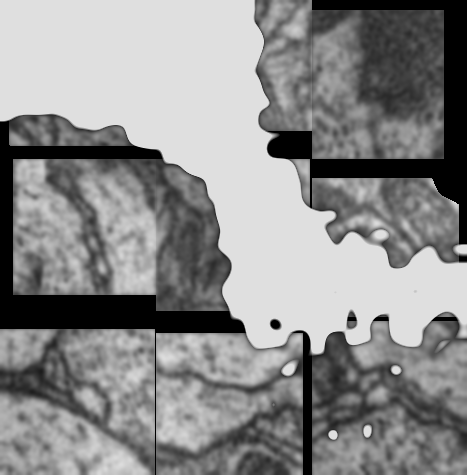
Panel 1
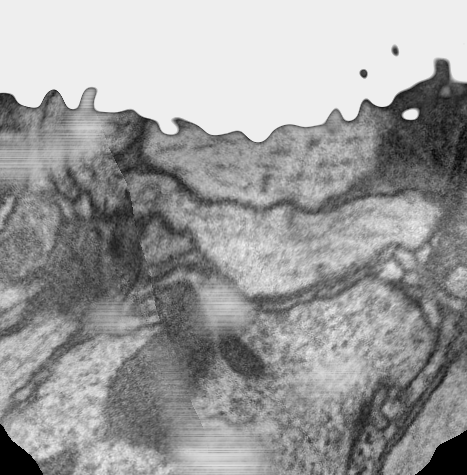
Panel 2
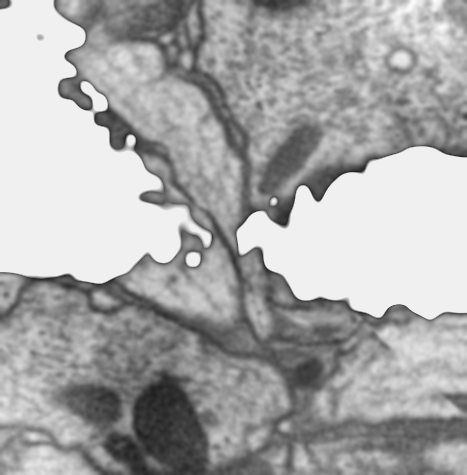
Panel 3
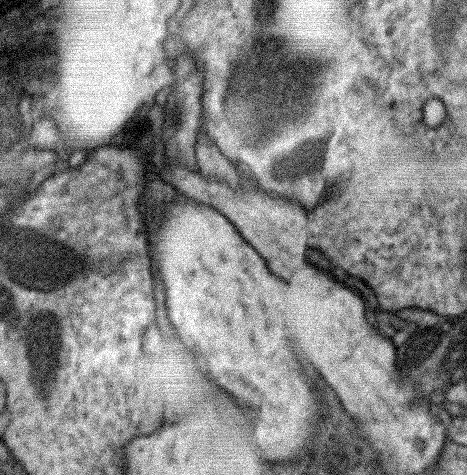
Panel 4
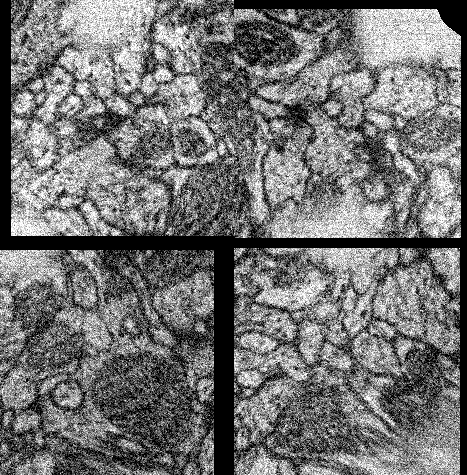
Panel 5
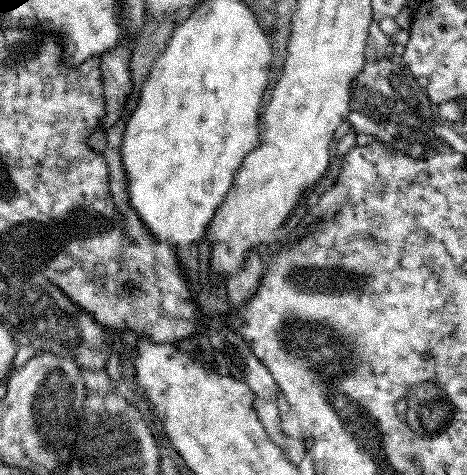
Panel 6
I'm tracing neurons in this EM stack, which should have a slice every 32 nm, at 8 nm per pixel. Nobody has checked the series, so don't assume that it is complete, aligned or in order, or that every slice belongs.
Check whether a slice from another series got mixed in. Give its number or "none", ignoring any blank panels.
5

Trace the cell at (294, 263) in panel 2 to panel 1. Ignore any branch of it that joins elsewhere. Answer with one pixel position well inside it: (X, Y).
(189, 412)

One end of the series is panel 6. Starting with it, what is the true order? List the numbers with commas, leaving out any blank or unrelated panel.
6, 4, 3, 1, 2

